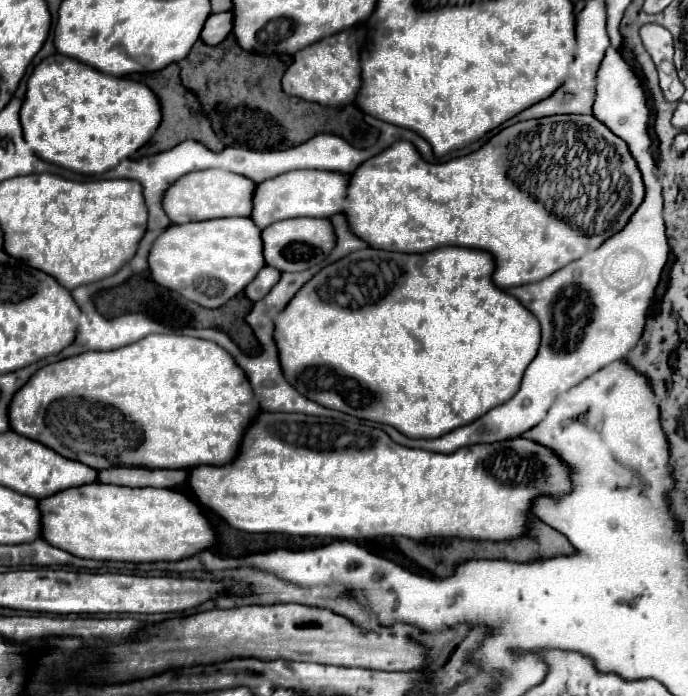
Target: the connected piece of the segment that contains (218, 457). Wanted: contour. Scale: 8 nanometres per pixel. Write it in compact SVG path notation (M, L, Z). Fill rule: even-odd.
M150 334L134 344L128 344L118 350L110 352L84 352L78 356L70 356L64 360L58 360L54 364L46 364L40 368L12 398L8 406L8 416L10 416L10 428L30 440L36 440L60 456L68 460L78 460L88 466L88 454L94 454L108 462L110 466L140 466L140 468L194 468L200 464L212 464L212 466L222 466L234 460L234 454L238 452L238 440L242 440L242 428L246 428L246 420L258 412L258 400L254 400L254 390L250 388L242 368L234 364L232 356L224 350L218 348L214 342L192 338L192 336L178 336L178 334Z

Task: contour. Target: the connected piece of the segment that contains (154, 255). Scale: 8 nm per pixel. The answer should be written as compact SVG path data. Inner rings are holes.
M214 218L214 220L204 220L204 222L172 226L170 230L162 232L150 248L148 266L150 266L152 280L168 290L176 290L190 302L196 302L206 308L218 308L212 304L222 306L224 302L234 298L258 274L258 268L264 266L260 234L262 230L254 228L254 222L250 218Z

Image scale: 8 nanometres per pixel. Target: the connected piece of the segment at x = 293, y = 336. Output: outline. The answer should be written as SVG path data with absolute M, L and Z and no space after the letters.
M442 246L424 254L398 254L398 252L384 252L374 248L362 248L350 252L338 262L328 264L320 272L316 272L294 294L294 298L286 304L286 308L274 318L274 342L278 348L282 374L308 400L314 400L324 408L332 408L362 420L394 426L398 432L410 438L444 436L446 432L462 424L470 424L470 420L476 420L478 416L486 414L488 408L504 404L506 400L510 400L510 396L514 396L514 392L518 392L524 370L532 362L540 346L538 320L534 320L534 314L526 310L518 300L514 300L514 296L506 294L504 290L492 284L492 272L494 272L492 256L488 252L472 250L472 248L468 250L456 246Z

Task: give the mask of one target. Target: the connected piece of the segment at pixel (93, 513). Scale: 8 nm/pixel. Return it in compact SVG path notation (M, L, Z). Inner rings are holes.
M84 484L38 500L42 538L78 558L158 562L194 556L214 544L214 528L186 494L166 488Z

